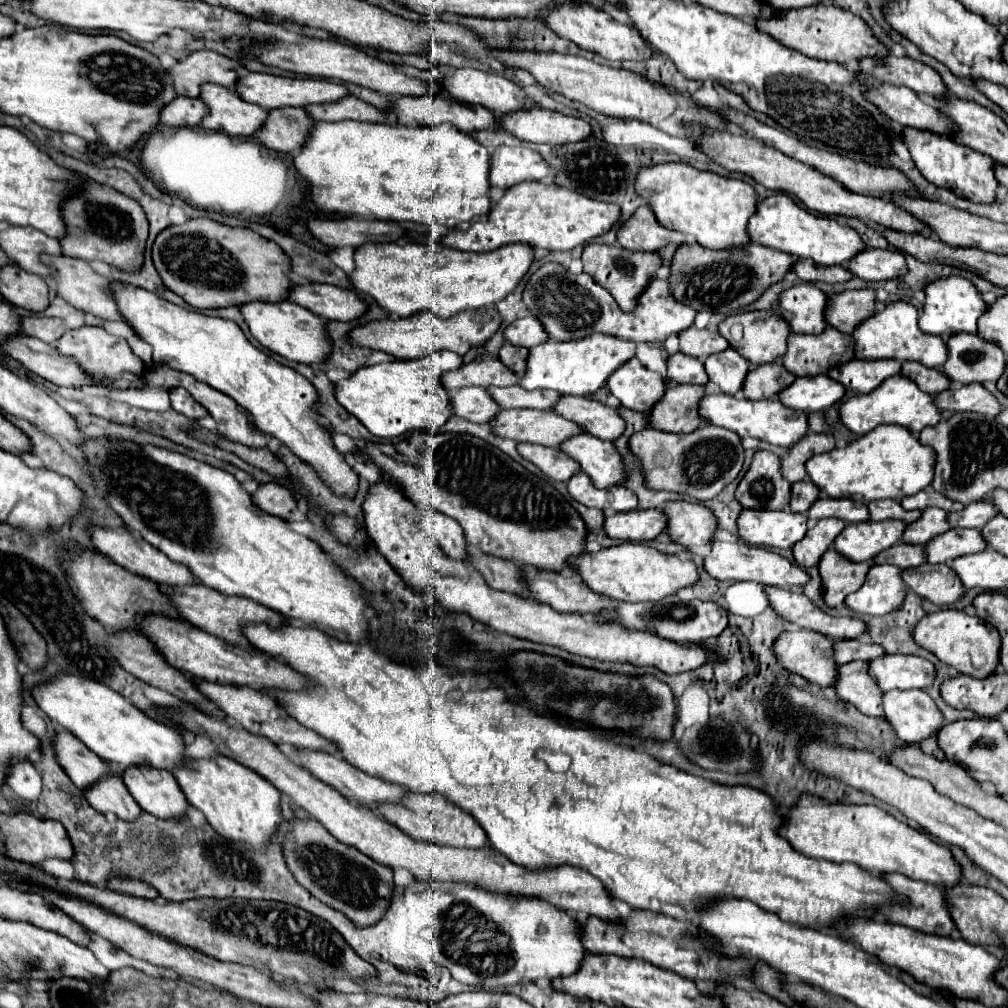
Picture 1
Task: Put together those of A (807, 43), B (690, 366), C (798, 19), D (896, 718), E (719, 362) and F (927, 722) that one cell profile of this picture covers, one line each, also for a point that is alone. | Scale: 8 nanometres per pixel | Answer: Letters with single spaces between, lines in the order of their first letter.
A C
B
D F
E

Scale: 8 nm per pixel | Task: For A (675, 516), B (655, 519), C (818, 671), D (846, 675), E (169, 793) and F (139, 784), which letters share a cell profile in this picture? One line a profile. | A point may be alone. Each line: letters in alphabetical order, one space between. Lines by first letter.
A
B
C
D
E F

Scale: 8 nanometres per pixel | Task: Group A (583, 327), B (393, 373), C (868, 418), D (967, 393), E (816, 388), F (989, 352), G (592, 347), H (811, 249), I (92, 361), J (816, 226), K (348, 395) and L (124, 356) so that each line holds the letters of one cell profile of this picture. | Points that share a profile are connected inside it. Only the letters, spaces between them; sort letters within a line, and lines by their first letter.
A
B K
C
D
E
F
G
H J
I L

